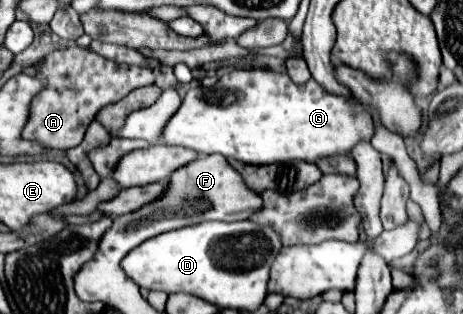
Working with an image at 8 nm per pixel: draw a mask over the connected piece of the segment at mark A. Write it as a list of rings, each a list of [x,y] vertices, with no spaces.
[[[69,47],[47,55],[37,77],[45,81],[47,87],[31,103],[31,115],[27,127],[23,129],[23,139],[39,141],[53,149],[77,147],[101,107],[117,103],[129,91],[155,81],[153,71],[147,67],[119,65],[81,47]]]

